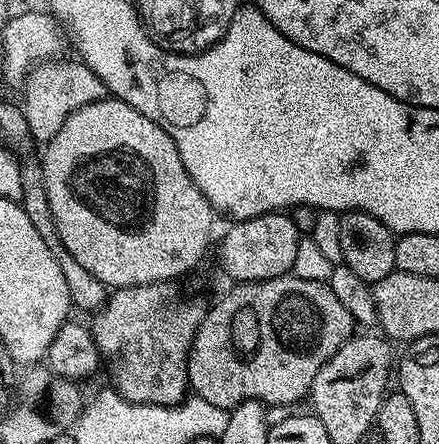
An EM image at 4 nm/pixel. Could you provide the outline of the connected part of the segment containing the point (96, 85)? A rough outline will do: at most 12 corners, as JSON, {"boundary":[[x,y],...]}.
{"boundary":[[50,61],[23,84],[41,145],[83,105],[106,98],[86,63]]}

